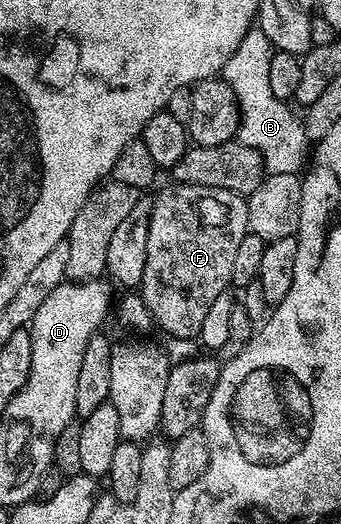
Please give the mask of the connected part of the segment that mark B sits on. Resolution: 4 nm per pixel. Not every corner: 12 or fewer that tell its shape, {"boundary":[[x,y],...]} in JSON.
{"boundary":[[252,28],[224,64],[240,143],[268,173],[299,174],[311,144],[275,98],[274,51]]}

